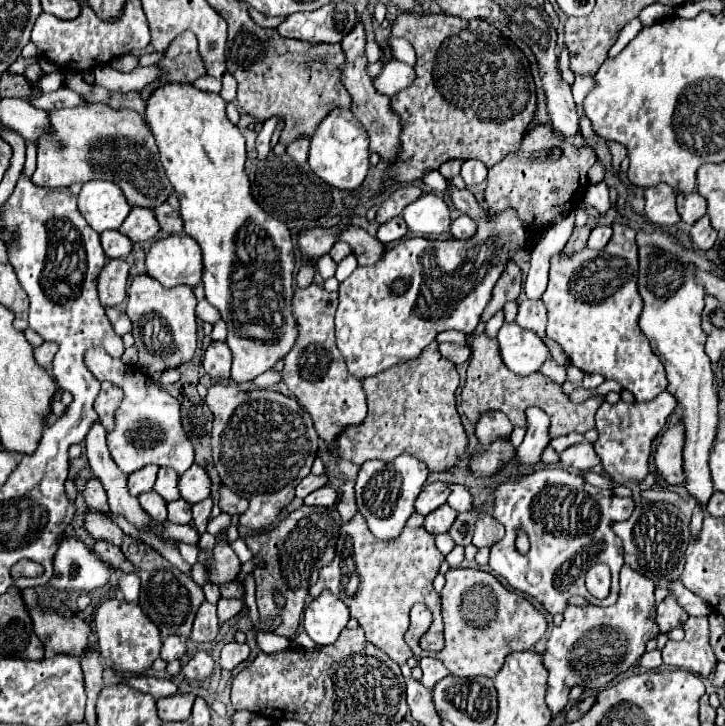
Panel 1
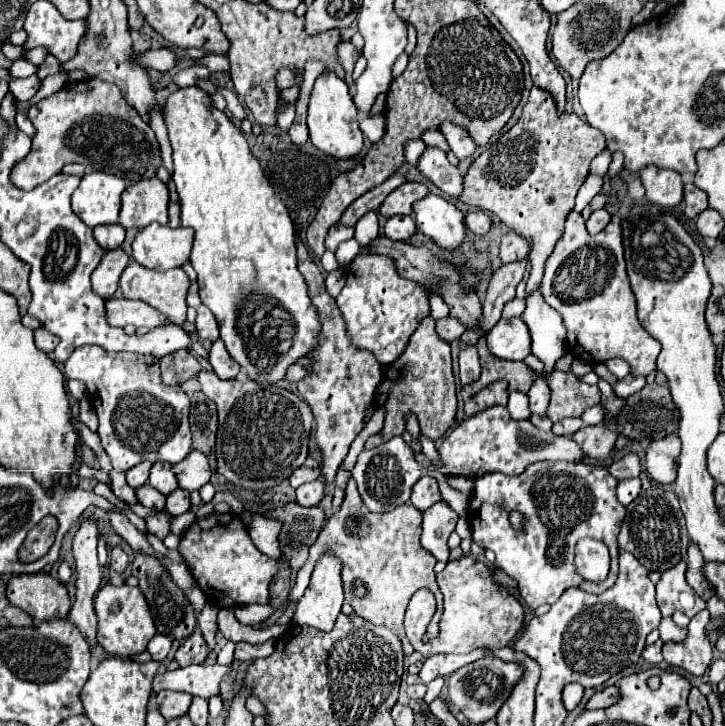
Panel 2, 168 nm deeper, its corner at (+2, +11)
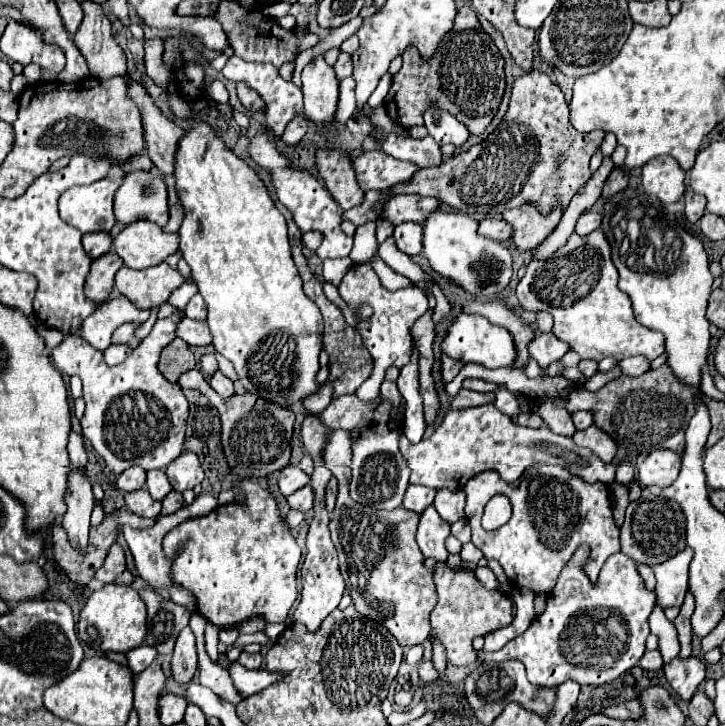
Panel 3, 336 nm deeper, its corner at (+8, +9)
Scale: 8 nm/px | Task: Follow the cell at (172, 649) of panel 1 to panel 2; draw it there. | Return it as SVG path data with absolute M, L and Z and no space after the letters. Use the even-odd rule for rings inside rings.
M156 634L156 636L148 642L148 648L146 648L146 650L150 652L152 660L162 662L162 660L168 656L170 646L172 646L172 640L170 640L168 636L164 636L164 634Z

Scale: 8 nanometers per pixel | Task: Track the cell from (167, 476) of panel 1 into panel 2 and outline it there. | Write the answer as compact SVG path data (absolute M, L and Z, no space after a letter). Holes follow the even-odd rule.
M156 462L150 470L150 480L148 482L150 482L150 486L154 486L164 496L168 496L170 492L174 492L178 488L176 476L174 476L172 466L168 462Z

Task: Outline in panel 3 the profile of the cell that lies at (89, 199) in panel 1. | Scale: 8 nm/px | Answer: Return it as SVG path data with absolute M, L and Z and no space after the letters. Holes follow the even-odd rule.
M102 178L88 186L72 186L60 196L60 218L86 232L110 232L114 226L112 198L118 190L118 184Z

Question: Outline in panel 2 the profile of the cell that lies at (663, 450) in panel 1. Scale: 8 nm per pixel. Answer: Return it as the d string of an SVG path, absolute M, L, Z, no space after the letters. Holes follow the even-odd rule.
M676 433L656 440L646 452L646 472L658 484L672 484L677 477L681 441Z

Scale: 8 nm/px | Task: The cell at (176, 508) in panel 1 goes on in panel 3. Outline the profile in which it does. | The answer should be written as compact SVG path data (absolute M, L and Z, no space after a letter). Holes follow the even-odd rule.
M172 490L172 492L162 500L162 514L164 514L164 516L166 516L166 514L174 514L174 512L178 512L182 506L184 506L182 494L176 492L176 490Z

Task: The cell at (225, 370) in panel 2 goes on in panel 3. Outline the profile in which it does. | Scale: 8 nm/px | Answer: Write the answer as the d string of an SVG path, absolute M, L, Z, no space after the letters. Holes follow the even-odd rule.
M216 370L216 372L212 374L210 386L212 386L220 396L224 396L224 398L228 398L228 396L234 394L234 384L232 384L232 380L230 380L228 376L224 376L220 370Z

